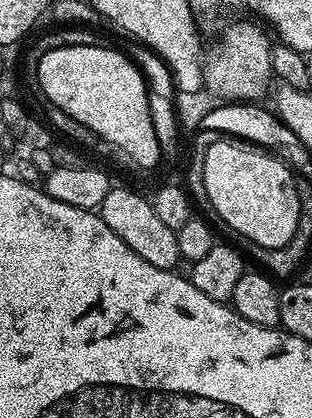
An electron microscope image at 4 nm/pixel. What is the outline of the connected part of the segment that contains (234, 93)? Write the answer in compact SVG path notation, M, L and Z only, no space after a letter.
M234 21L223 31L222 42L211 49L209 46L202 66L205 92L214 94L226 103L258 103L266 92L271 92L270 81L274 77L272 37L261 24L258 25L250 21Z

